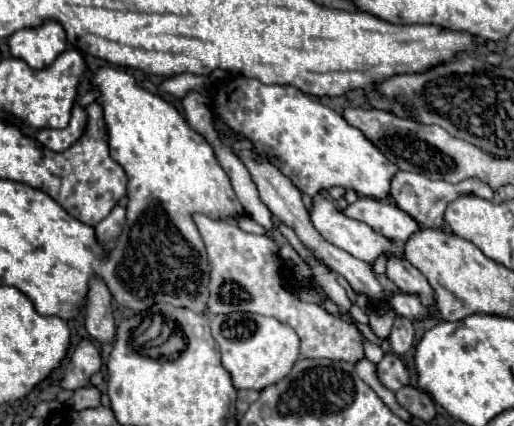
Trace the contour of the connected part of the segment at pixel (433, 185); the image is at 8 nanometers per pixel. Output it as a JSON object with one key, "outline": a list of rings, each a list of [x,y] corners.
{"outline":[[[398,172],[392,180],[392,190],[390,190],[392,198],[396,200],[396,204],[408,212],[422,228],[446,228],[446,220],[444,220],[444,212],[448,208],[450,202],[454,202],[458,196],[478,196],[478,198],[486,198],[492,200],[494,192],[490,192],[490,188],[486,184],[482,184],[480,180],[464,180],[460,184],[448,184],[444,180],[428,180],[426,176],[420,176],[416,172]]]}

